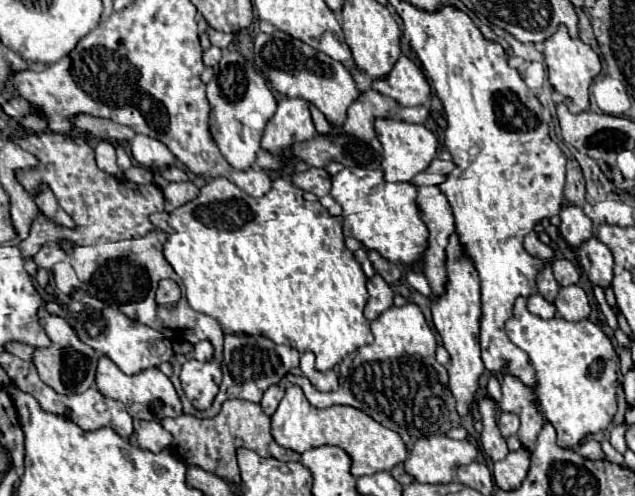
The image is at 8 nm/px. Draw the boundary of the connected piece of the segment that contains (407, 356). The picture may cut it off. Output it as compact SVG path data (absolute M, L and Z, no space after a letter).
M405 304L401 308L393 306L385 310L377 320L371 322L373 342L355 350L351 362L341 364L339 372L339 390L337 392L317 392L305 376L285 374L277 386L287 382L297 384L311 406L329 408L333 404L353 406L369 414L375 422L397 432L405 446L411 446L431 434L441 432L441 424L449 420L453 396L447 386L447 370L435 360L435 334L425 322L423 312L417 304Z

